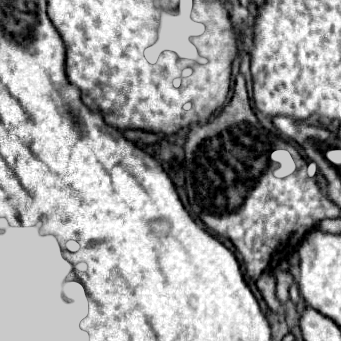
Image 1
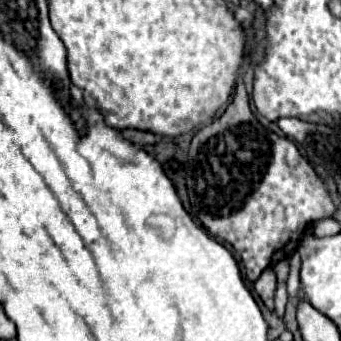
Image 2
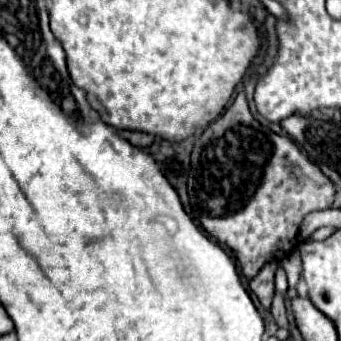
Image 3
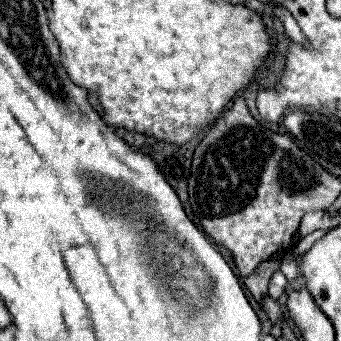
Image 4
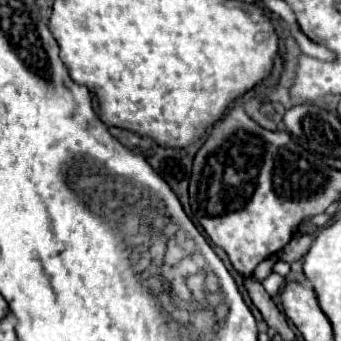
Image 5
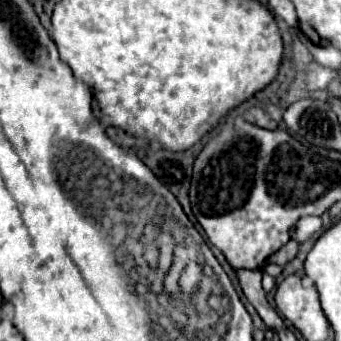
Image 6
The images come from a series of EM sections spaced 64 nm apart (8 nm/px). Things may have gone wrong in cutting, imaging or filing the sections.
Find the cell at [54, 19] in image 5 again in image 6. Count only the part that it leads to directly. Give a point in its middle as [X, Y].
[166, 60]

